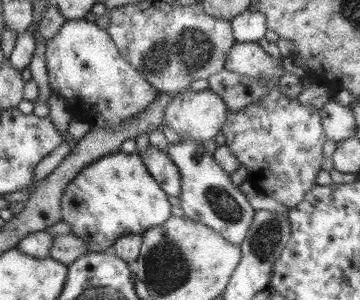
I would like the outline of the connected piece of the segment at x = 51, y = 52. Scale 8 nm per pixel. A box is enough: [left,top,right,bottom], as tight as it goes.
[45,21,159,129]

